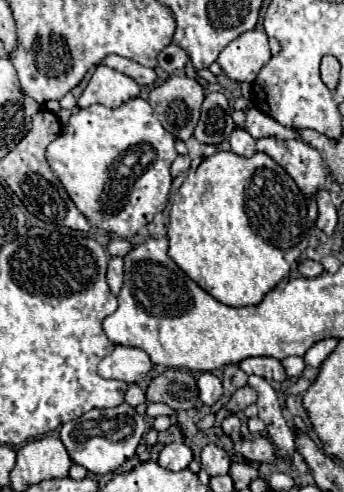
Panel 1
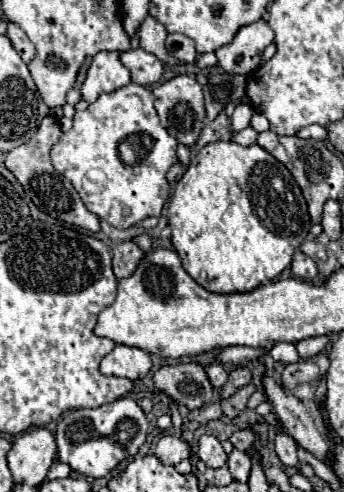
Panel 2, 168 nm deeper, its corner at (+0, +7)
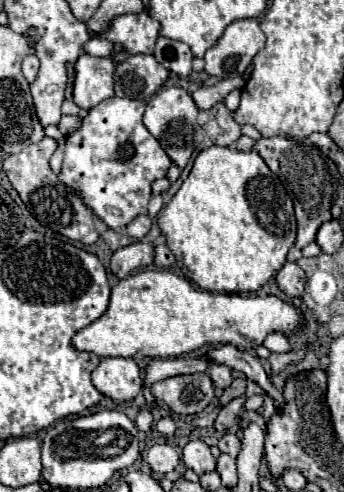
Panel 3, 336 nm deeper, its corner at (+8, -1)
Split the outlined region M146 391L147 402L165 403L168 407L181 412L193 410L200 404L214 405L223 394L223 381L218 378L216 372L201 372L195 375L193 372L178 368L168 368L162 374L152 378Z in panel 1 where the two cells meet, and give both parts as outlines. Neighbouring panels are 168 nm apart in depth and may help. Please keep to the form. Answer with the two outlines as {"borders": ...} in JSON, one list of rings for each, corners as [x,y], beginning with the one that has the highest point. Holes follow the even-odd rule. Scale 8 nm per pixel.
{"borders":[[[[168,368],[152,378],[146,391],[147,402],[165,403],[181,412],[200,407],[201,399],[195,373],[178,368]]],[[[201,372],[196,375],[199,397],[202,404],[214,405],[223,394],[223,381],[216,372]]]]}

